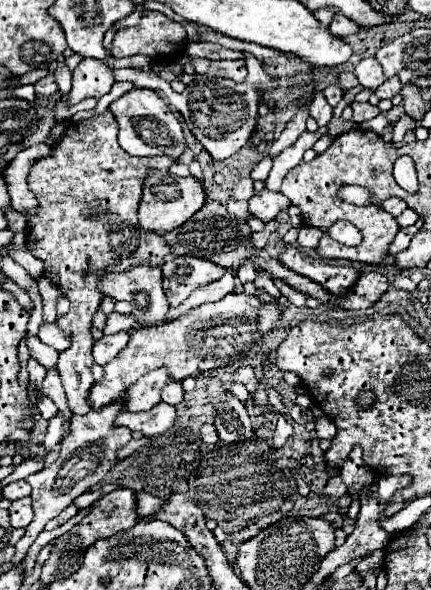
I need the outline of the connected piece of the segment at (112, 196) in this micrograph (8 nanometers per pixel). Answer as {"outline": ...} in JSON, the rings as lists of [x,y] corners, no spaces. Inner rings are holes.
{"outline":[[[104,111],[86,121],[70,123],[60,143],[52,145],[50,155],[36,161],[36,165],[32,167],[32,177],[28,179],[28,189],[36,195],[40,203],[42,223],[34,223],[34,219],[38,217],[32,217],[32,223],[26,233],[26,247],[46,263],[46,277],[50,277],[70,299],[70,311],[56,321],[56,325],[64,333],[68,333],[72,341],[70,347],[58,355],[58,373],[64,383],[68,407],[76,415],[84,415],[92,409],[88,403],[88,389],[94,383],[94,377],[90,371],[94,363],[94,357],[92,357],[94,339],[92,339],[90,329],[92,329],[92,317],[100,309],[100,301],[104,299],[104,295],[98,291],[98,283],[102,281],[102,277],[110,275],[106,273],[110,267],[112,267],[112,273],[128,271],[130,267],[136,267],[138,263],[152,263],[152,267],[156,267],[156,265],[162,265],[166,255],[170,253],[162,235],[154,235],[154,231],[142,231],[142,227],[138,227],[136,211],[138,211],[138,203],[142,195],[142,181],[146,173],[150,169],[166,171],[170,169],[174,161],[164,159],[164,155],[156,155],[154,159],[130,157],[126,155],[126,151],[122,151],[116,137],[118,137],[118,125],[110,111]]]}

